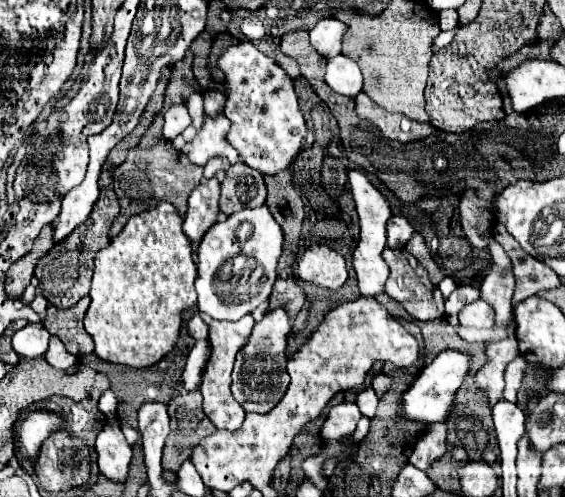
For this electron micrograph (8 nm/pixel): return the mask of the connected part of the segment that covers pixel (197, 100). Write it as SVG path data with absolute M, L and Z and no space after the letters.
M191 92L189 100L187 100L187 108L189 108L189 114L193 118L193 126L201 128L201 124L203 124L203 94Z

